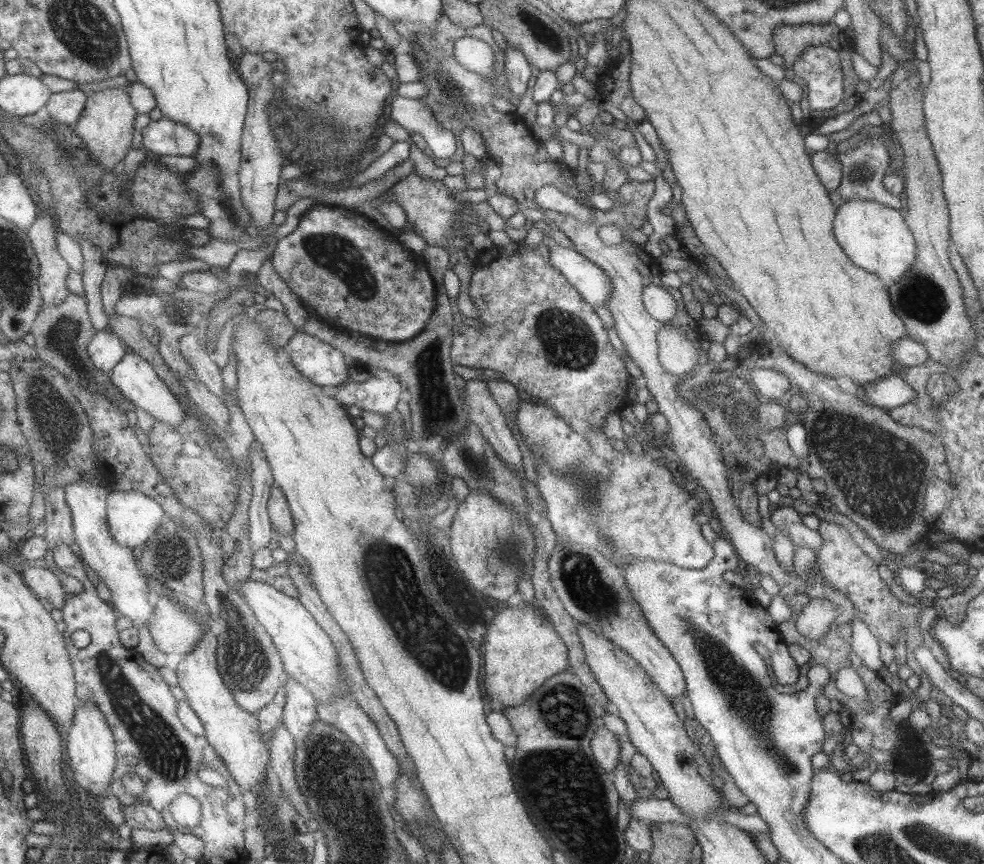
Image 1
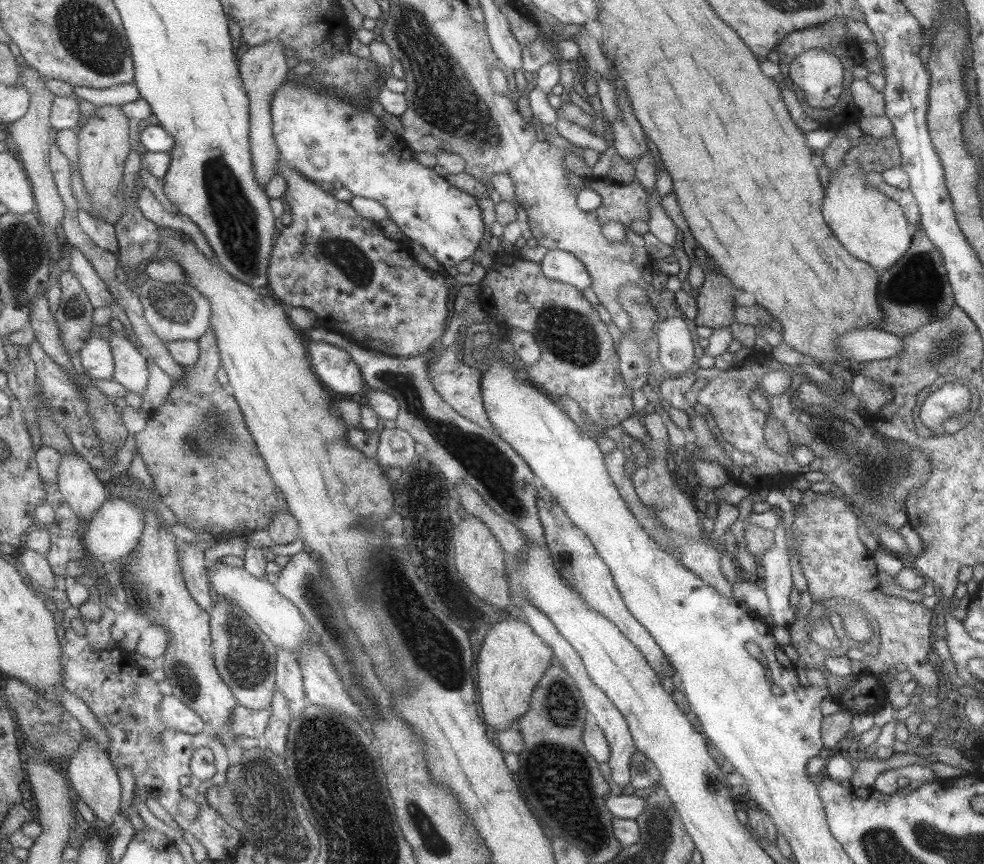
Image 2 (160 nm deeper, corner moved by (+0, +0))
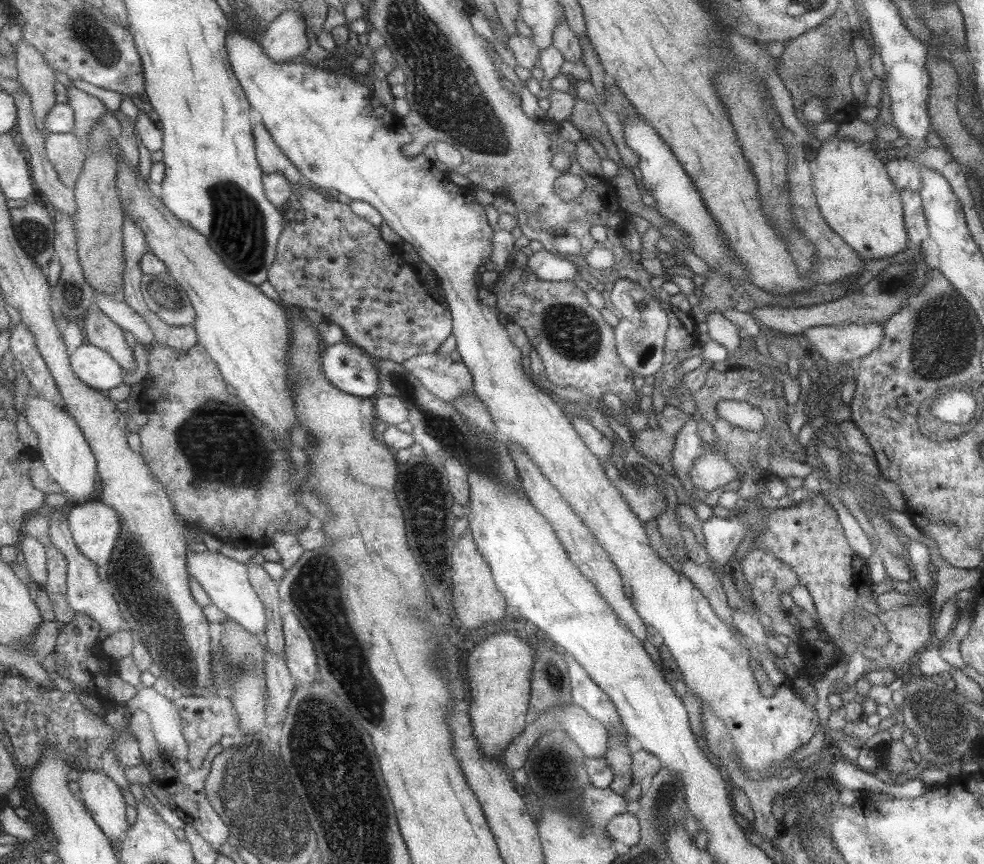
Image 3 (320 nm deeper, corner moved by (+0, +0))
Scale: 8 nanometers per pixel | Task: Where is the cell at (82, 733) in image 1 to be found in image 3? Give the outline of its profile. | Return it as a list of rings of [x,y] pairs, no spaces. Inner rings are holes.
[[[80,765],[78,770],[81,773],[78,779],[81,797],[86,807],[107,837],[119,838],[130,829],[120,788],[100,769],[83,770],[83,765]]]

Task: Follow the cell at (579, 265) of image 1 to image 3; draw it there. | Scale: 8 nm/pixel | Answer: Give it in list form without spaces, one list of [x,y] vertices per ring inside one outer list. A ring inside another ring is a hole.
[[[547,249],[533,252],[527,268],[539,279],[547,281],[572,281],[580,277],[574,259],[565,258]]]

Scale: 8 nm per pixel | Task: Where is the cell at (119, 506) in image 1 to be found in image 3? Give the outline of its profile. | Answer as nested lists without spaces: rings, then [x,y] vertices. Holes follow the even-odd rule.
[[[99,499],[89,500],[72,508],[68,521],[81,552],[100,567],[107,564],[121,532],[118,513]]]

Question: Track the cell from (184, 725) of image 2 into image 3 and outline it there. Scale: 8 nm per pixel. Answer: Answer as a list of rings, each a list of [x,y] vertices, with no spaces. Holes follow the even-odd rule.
[[[152,686],[145,687],[125,702],[126,713],[131,714],[137,709],[148,714],[151,724],[160,727],[160,731],[155,733],[154,739],[161,749],[165,749],[169,755],[173,755],[173,759],[186,759],[187,744],[181,735],[185,723],[179,719],[172,700],[158,694]]]

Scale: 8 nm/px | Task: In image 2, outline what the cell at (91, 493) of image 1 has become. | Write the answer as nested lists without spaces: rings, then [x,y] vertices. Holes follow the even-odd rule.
[[[79,453],[62,454],[61,464],[58,472],[59,491],[65,497],[65,500],[73,507],[73,510],[80,516],[81,530],[84,534],[91,519],[94,518],[103,504],[109,498],[108,488],[104,482],[97,478],[93,465]]]

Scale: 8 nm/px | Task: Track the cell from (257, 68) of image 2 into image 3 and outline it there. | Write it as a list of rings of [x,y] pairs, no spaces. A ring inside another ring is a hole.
[[[293,10],[277,15],[264,28],[259,42],[269,59],[276,63],[301,59],[309,46],[305,18]]]

